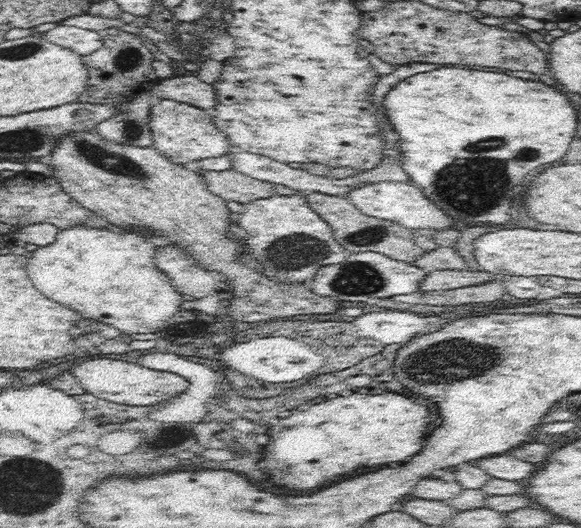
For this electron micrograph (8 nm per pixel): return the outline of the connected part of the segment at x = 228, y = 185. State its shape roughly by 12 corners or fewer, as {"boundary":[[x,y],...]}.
{"boundary":[[232,167],[203,170],[206,187],[227,202],[247,204],[276,194],[275,183]]}

